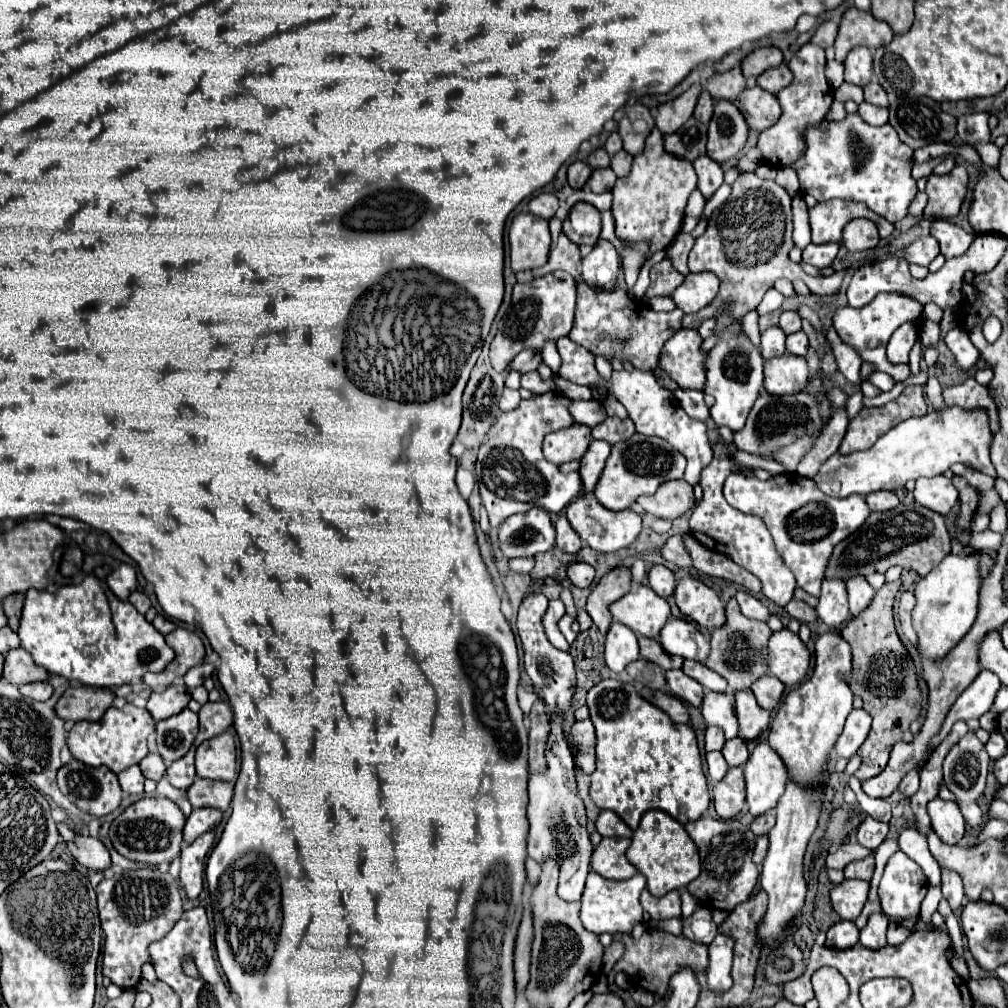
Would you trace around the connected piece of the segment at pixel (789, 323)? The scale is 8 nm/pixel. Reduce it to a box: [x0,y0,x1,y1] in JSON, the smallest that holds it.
[780,311,800,335]

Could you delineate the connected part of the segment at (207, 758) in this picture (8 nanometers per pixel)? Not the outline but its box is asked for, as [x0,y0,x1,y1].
[196,731,236,781]

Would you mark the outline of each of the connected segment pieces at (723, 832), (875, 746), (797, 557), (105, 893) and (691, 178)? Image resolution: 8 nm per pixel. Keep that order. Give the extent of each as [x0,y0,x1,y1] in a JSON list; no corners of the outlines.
[[686,817,758,911],[840,579,922,781],[724,475,870,597],[96,867,184,989],[612,127,696,253]]

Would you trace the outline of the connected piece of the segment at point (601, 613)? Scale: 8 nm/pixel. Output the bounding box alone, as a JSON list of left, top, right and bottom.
[586,567,632,635]

